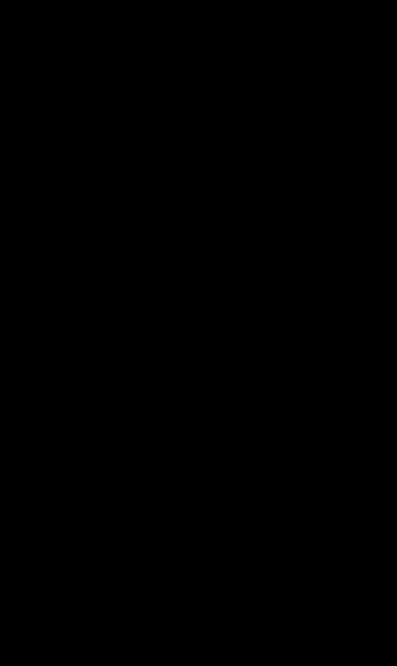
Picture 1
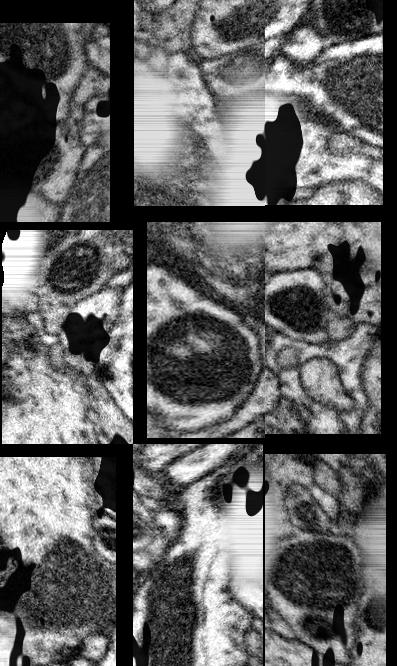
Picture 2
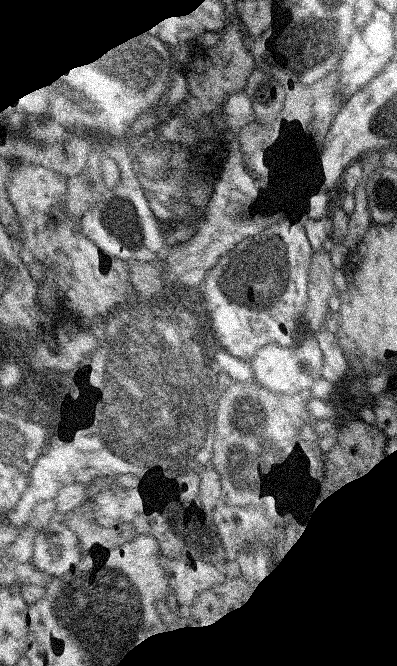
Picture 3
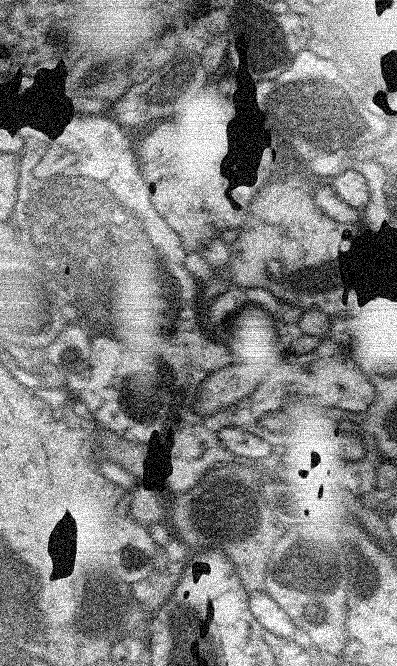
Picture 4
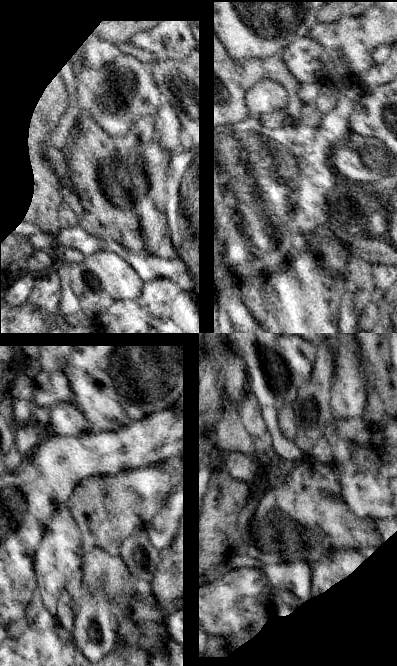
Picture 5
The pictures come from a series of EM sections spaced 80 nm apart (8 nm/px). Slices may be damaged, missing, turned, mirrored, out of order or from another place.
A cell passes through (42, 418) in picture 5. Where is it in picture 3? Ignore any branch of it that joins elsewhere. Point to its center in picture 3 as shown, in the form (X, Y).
(320, 235)

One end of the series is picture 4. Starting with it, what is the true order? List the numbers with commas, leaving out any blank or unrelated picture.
4, 2, 3, 5

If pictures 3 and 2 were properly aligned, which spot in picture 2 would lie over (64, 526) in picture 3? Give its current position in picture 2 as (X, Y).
(142, 45)

